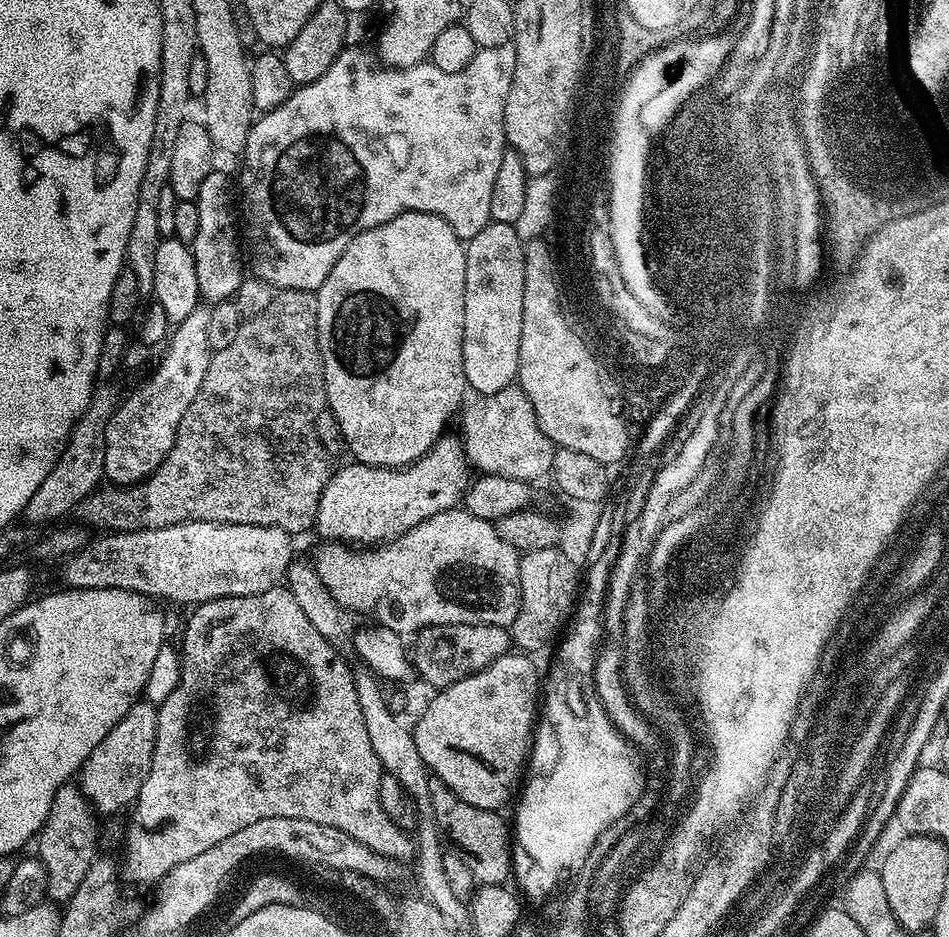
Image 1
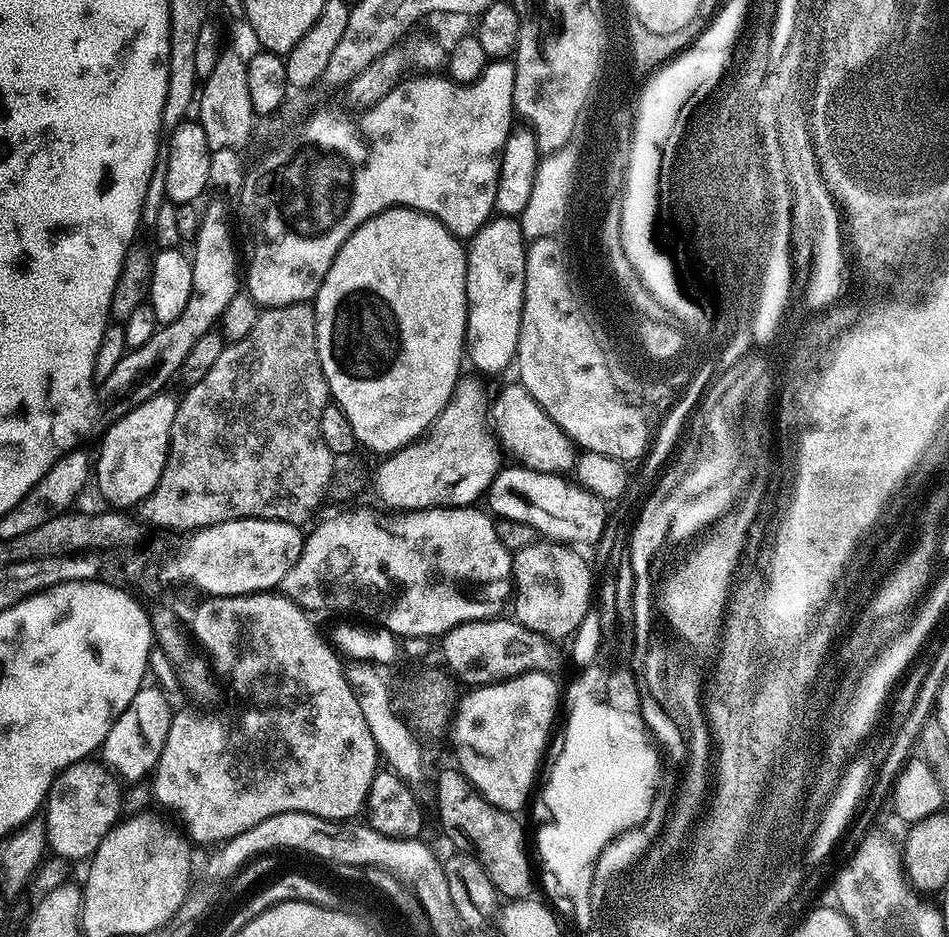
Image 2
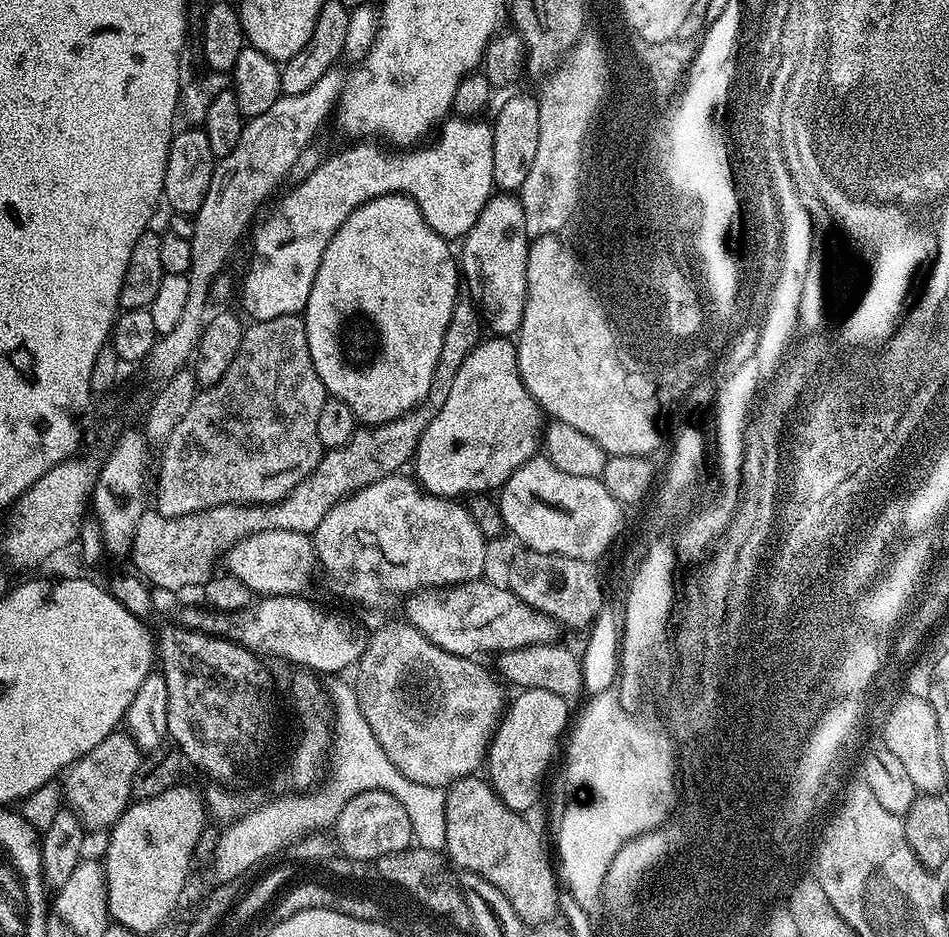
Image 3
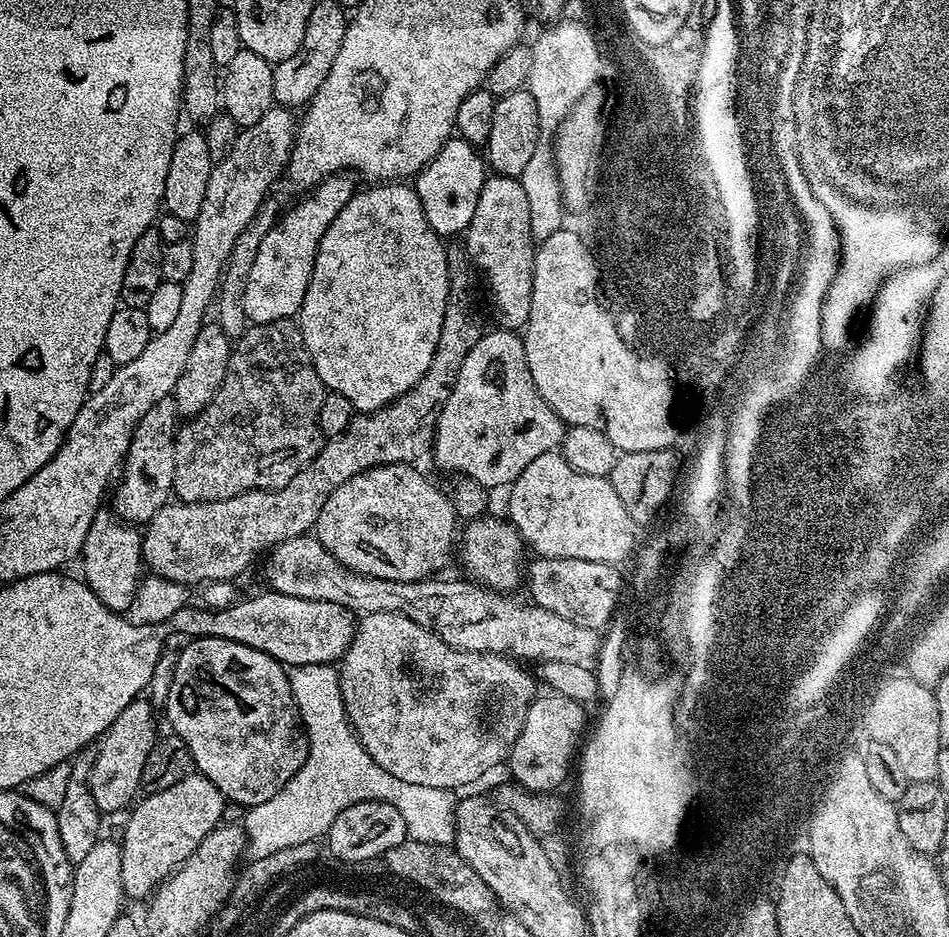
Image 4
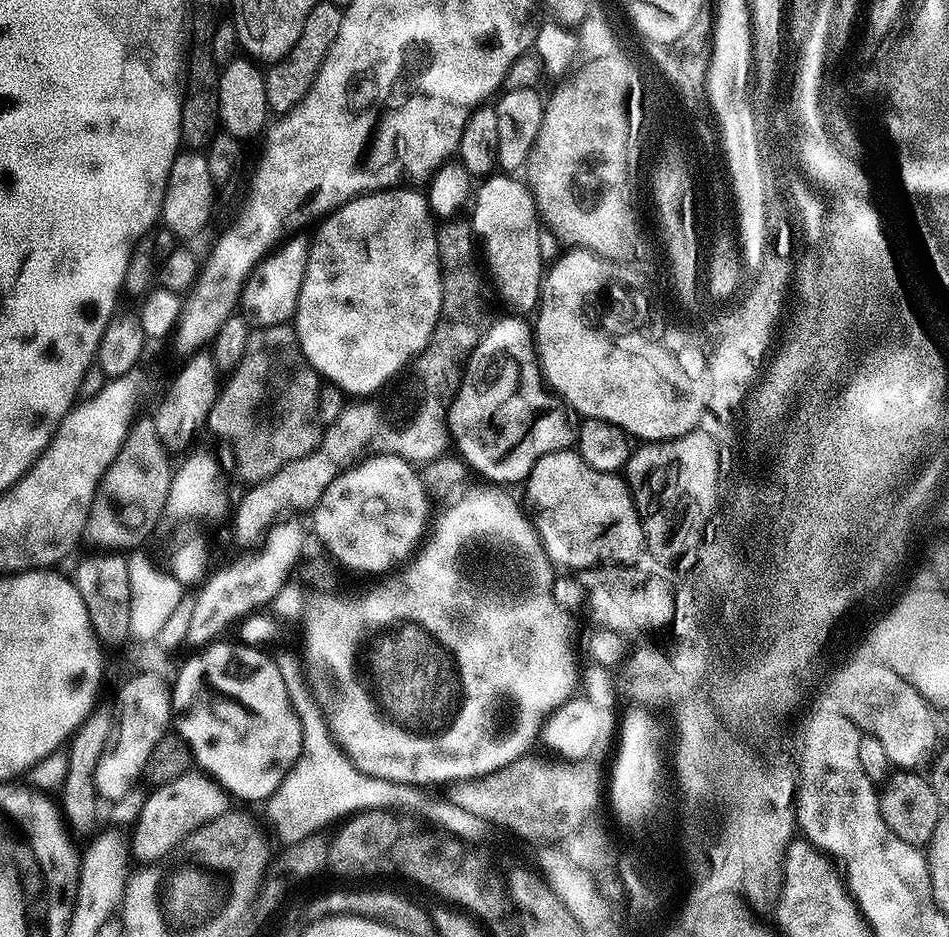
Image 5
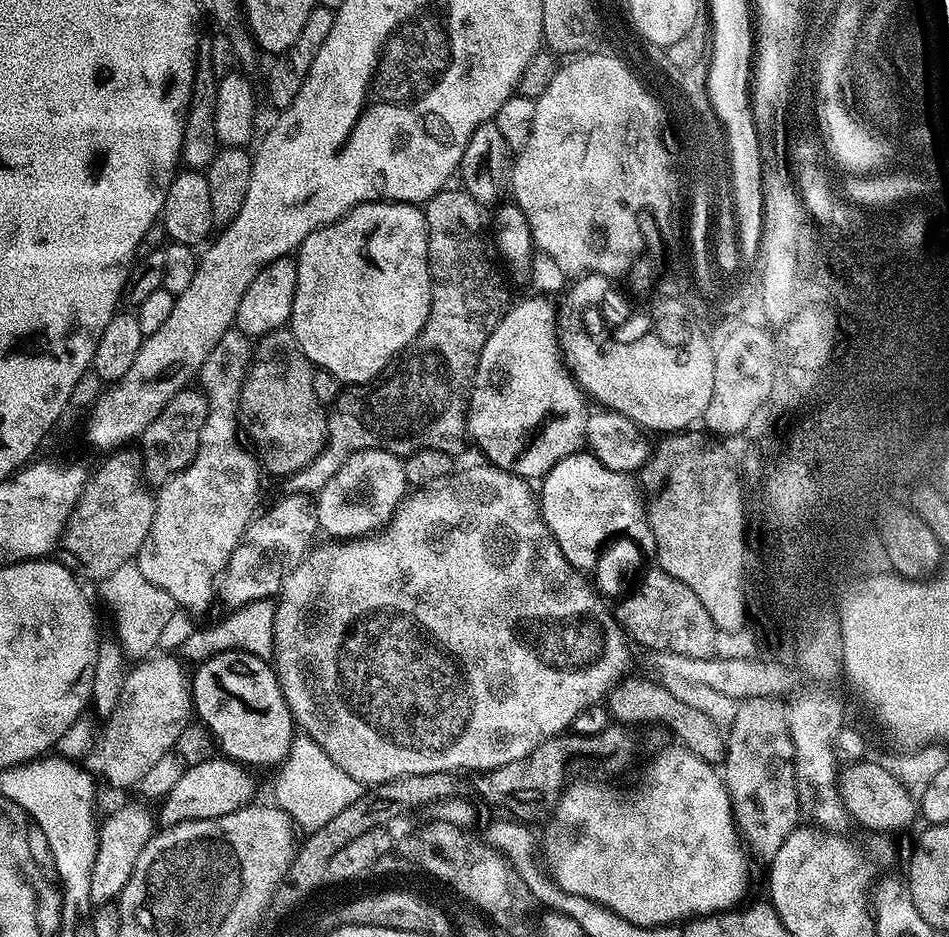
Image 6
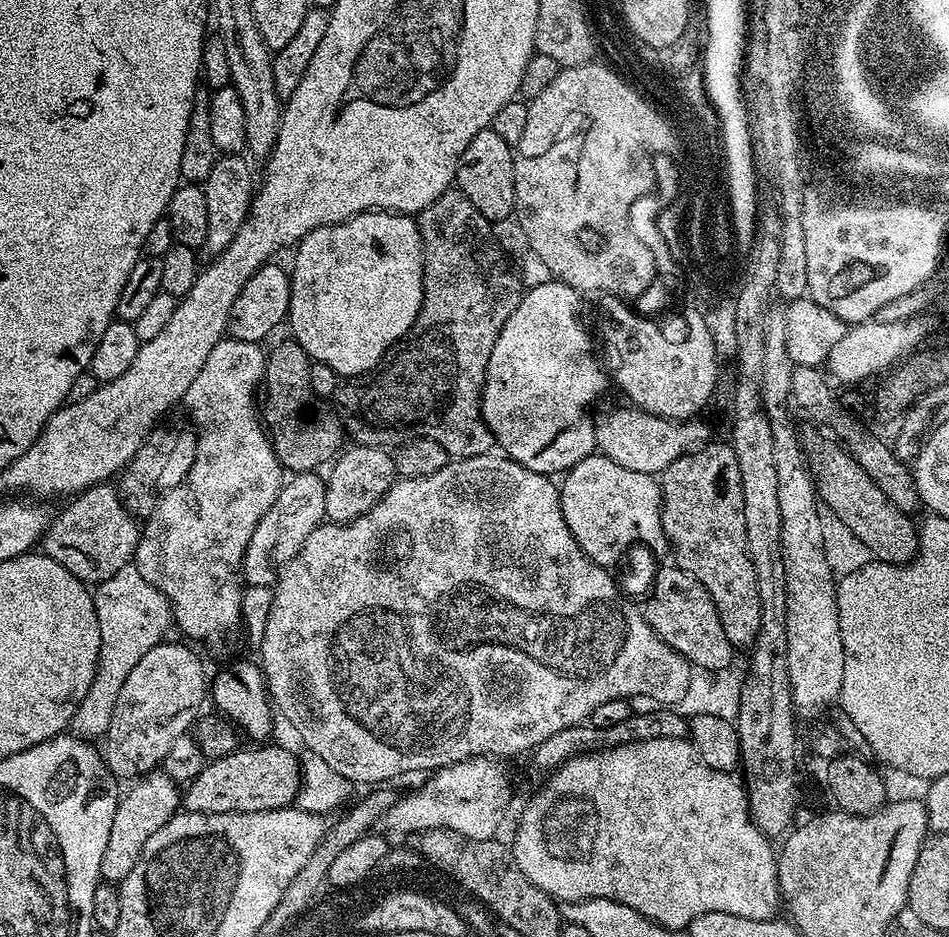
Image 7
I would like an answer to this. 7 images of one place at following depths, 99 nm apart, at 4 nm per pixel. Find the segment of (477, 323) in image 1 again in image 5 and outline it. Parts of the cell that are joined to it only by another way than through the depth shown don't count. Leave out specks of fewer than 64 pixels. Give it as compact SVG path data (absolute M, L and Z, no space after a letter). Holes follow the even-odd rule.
M512 174L487 177L477 192L475 189L470 223L495 291L496 288L500 291L501 298L512 307L509 309L513 313L532 314L540 303L540 289L544 286L546 275L546 260L544 264L540 254L542 221L527 183L523 179L516 179L520 178Z

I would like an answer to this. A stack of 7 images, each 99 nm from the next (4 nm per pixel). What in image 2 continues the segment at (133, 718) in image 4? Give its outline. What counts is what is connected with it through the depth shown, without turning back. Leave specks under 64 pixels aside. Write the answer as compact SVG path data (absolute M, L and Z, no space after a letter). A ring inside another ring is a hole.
M96 758L79 760L68 768L63 768L56 775L56 780L50 786L47 801L42 809L42 819L48 827L48 846L55 855L69 862L87 861L106 838L106 834L121 819L122 784L116 772Z

